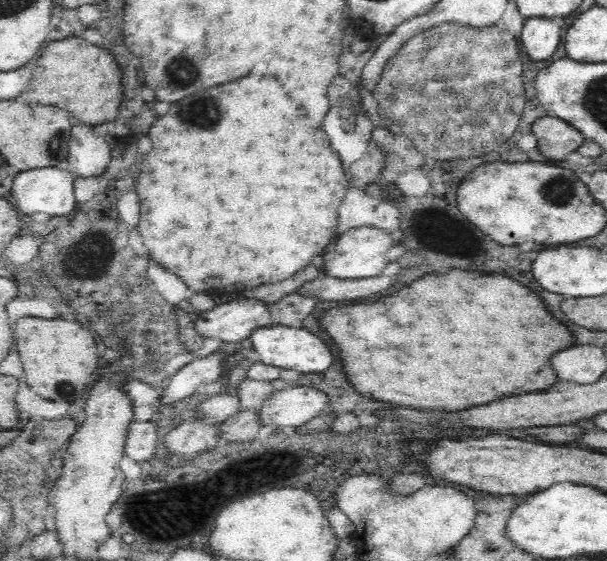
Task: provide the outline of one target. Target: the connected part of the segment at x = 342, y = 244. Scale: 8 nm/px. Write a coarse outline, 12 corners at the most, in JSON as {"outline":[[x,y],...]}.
{"outline":[[370,226],[323,252],[321,274],[369,278],[387,262],[389,234]]}

